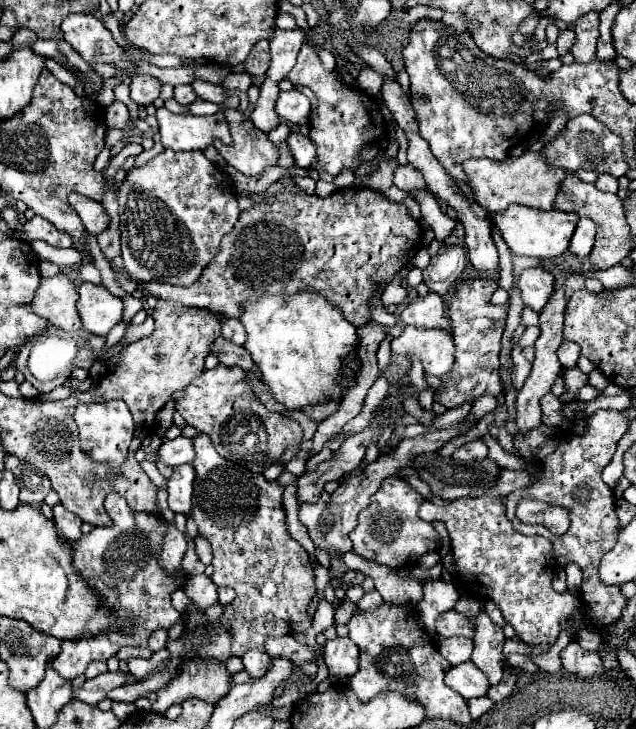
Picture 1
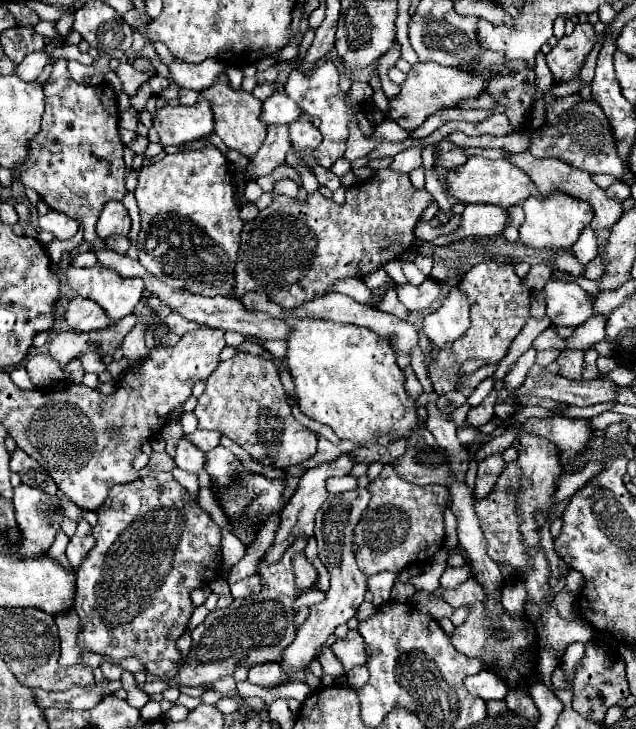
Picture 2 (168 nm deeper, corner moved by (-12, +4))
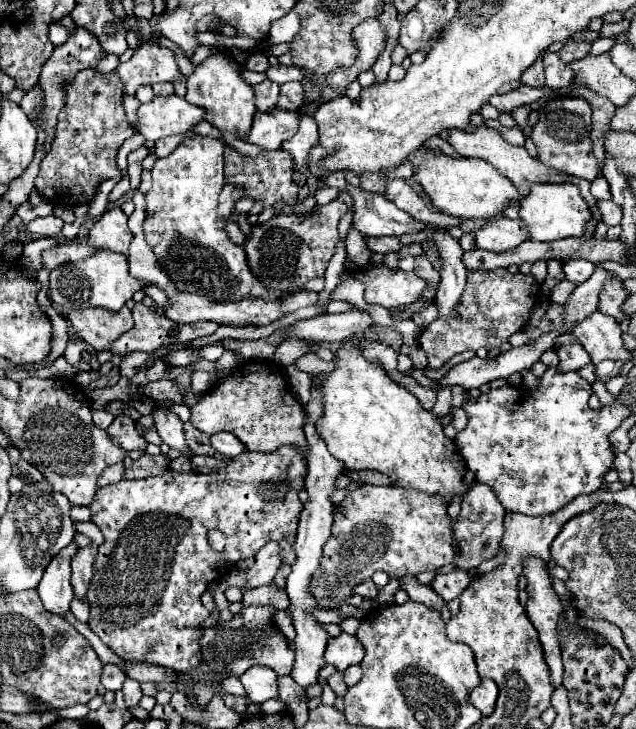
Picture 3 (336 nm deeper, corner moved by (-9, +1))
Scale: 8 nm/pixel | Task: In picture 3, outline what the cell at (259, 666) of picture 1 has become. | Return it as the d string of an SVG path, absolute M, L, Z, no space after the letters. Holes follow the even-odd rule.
M265 667L247 669L239 679L241 679L241 683L247 691L247 697L255 705L261 705L267 699L277 699L279 697L277 673L273 673L271 669L265 669Z

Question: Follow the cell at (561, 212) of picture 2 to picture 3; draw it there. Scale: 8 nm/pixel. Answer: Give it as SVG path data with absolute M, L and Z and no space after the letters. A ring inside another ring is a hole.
M571 183L563 185L533 185L531 193L521 201L519 217L523 219L529 241L557 241L565 237L579 237L585 233L585 225L591 219L585 199Z

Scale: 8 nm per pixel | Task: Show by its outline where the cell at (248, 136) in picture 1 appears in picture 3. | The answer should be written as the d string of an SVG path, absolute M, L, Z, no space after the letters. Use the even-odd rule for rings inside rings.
M215 51L215 55L207 57L195 69L195 73L189 75L185 99L189 103L201 105L207 111L205 119L213 127L217 127L221 133L233 133L241 141L245 141L245 137L249 135L249 129L251 129L251 123L253 123L253 115L257 113L255 95L253 95L253 89L239 75L237 63L233 59L229 59L227 55L219 55L219 51Z

